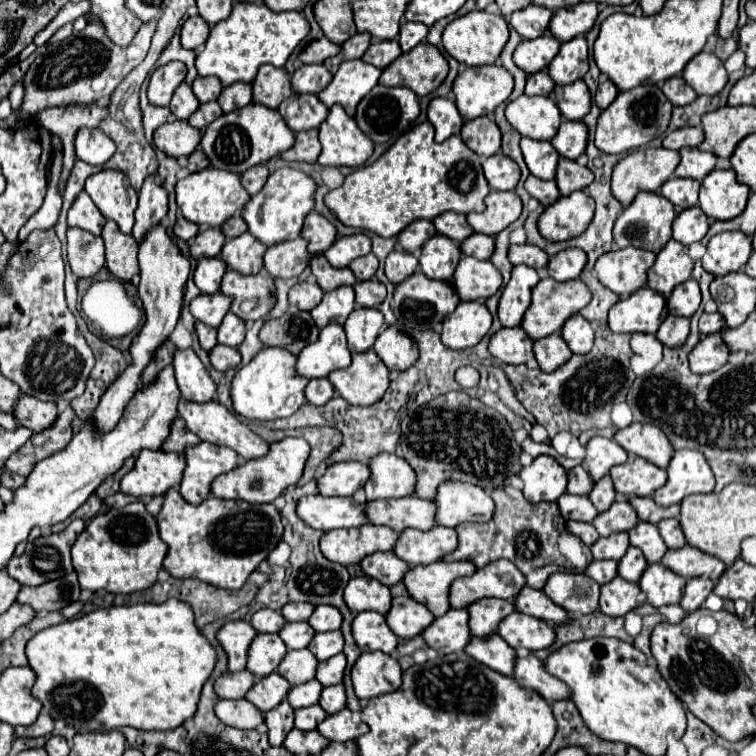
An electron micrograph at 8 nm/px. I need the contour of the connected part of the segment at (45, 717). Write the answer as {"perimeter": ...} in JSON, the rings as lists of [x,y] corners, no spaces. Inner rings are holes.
{"perimeter":[[[43,710],[37,718],[35,724],[31,726],[19,726],[15,728],[17,736],[27,736],[27,738],[35,738],[35,736],[47,736],[53,732],[53,718]]]}

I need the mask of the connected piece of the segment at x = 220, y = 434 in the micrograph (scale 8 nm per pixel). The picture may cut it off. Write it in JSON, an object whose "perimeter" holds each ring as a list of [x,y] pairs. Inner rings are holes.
{"perimeter":[[[215,400],[209,402],[209,404],[195,404],[195,402],[179,404],[179,416],[187,422],[187,428],[191,432],[195,432],[201,440],[217,444],[217,446],[233,448],[243,460],[261,458],[261,456],[265,456],[269,452],[269,442],[265,442],[261,436],[257,436],[249,426],[241,424],[235,414],[231,414],[223,404],[219,404]]]}

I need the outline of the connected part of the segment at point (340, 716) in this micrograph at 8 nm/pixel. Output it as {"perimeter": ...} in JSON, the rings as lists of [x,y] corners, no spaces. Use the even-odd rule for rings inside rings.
{"perimeter":[[[343,708],[341,712],[327,716],[319,728],[317,728],[327,740],[331,742],[347,742],[347,740],[355,740],[361,734],[369,732],[367,724],[361,720],[355,720],[353,712],[349,708]]]}

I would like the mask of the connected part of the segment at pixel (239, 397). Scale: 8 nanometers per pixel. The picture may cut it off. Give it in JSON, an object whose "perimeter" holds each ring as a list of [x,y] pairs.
{"perimeter":[[[265,348],[247,366],[241,366],[231,386],[235,412],[249,420],[277,420],[295,414],[305,404],[305,386],[309,382],[297,374],[295,362],[297,356],[289,350]]]}

